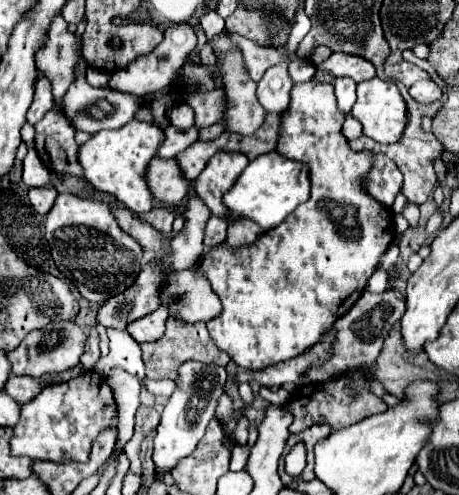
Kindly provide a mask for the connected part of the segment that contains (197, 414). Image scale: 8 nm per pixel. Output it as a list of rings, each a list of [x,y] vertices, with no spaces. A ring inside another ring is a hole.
[[[187,362],[187,364],[183,366],[183,370],[179,372],[179,376],[177,376],[177,380],[175,380],[175,384],[177,384],[177,386],[175,386],[175,392],[171,394],[171,398],[169,398],[169,402],[167,402],[163,414],[161,414],[161,424],[159,424],[157,436],[155,436],[153,462],[155,462],[155,466],[157,466],[157,474],[161,474],[161,472],[171,472],[171,470],[177,466],[177,462],[179,462],[181,458],[189,456],[189,454],[195,450],[197,442],[203,438],[209,420],[215,418],[217,400],[219,400],[219,396],[225,392],[225,388],[223,388],[223,372],[225,372],[225,368],[221,368],[221,366],[215,366],[215,364],[207,366],[207,364],[197,364],[197,362]],[[201,378],[207,378],[207,380],[211,380],[211,384],[213,384],[213,392],[211,392],[209,404],[207,404],[205,408],[199,408],[199,406],[193,402],[197,390],[191,388],[191,384],[193,384],[195,380],[201,380]]]

